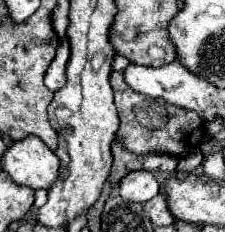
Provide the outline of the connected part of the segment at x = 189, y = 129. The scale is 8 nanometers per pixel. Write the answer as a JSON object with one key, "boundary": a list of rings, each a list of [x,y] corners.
{"boundary":[[[123,71],[111,73],[111,87],[115,91],[115,105],[121,119],[121,127],[117,133],[123,139],[123,145],[133,153],[169,153],[169,155],[185,157],[193,151],[193,147],[201,143],[205,125],[197,113],[179,109],[155,97],[135,93],[123,81]]]}

